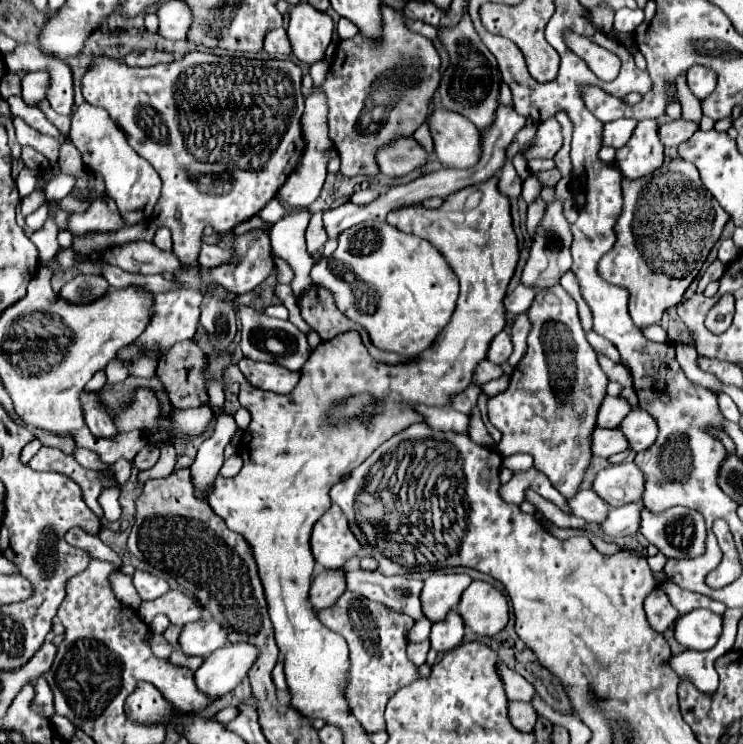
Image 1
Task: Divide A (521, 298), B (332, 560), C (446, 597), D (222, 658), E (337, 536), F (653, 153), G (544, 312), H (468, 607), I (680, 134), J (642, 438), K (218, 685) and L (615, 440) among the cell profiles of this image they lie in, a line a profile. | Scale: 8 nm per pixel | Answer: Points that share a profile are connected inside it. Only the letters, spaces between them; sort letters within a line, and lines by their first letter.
A
B E
C
D K
F
G
H
I
J
L

